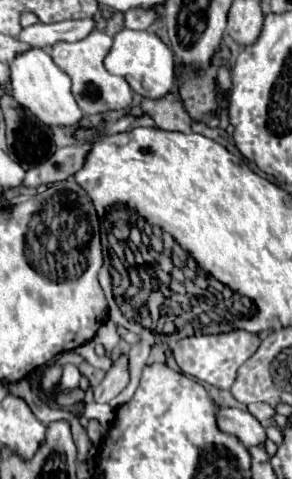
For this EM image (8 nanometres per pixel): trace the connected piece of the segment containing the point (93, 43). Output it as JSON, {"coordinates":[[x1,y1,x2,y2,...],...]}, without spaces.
{"coordinates":[[92,30,86,38,78,42,56,42,50,50,56,66,66,72,72,80,72,96,84,114,104,114,108,110,118,110,118,106,130,106,132,88,120,76,110,74,104,68,104,56,112,46,112,38,100,30]]}

